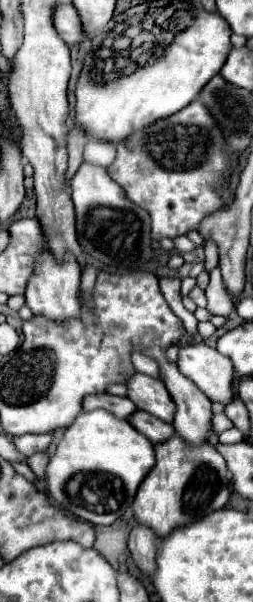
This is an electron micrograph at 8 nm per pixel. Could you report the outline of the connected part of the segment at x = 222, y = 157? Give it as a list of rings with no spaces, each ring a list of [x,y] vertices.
[[[196,98],[178,114],[132,132],[118,146],[118,156],[108,166],[108,174],[126,190],[136,206],[150,214],[152,238],[160,240],[196,230],[204,214],[220,210],[222,200],[216,186],[228,166],[230,158],[226,156],[220,128]]]

